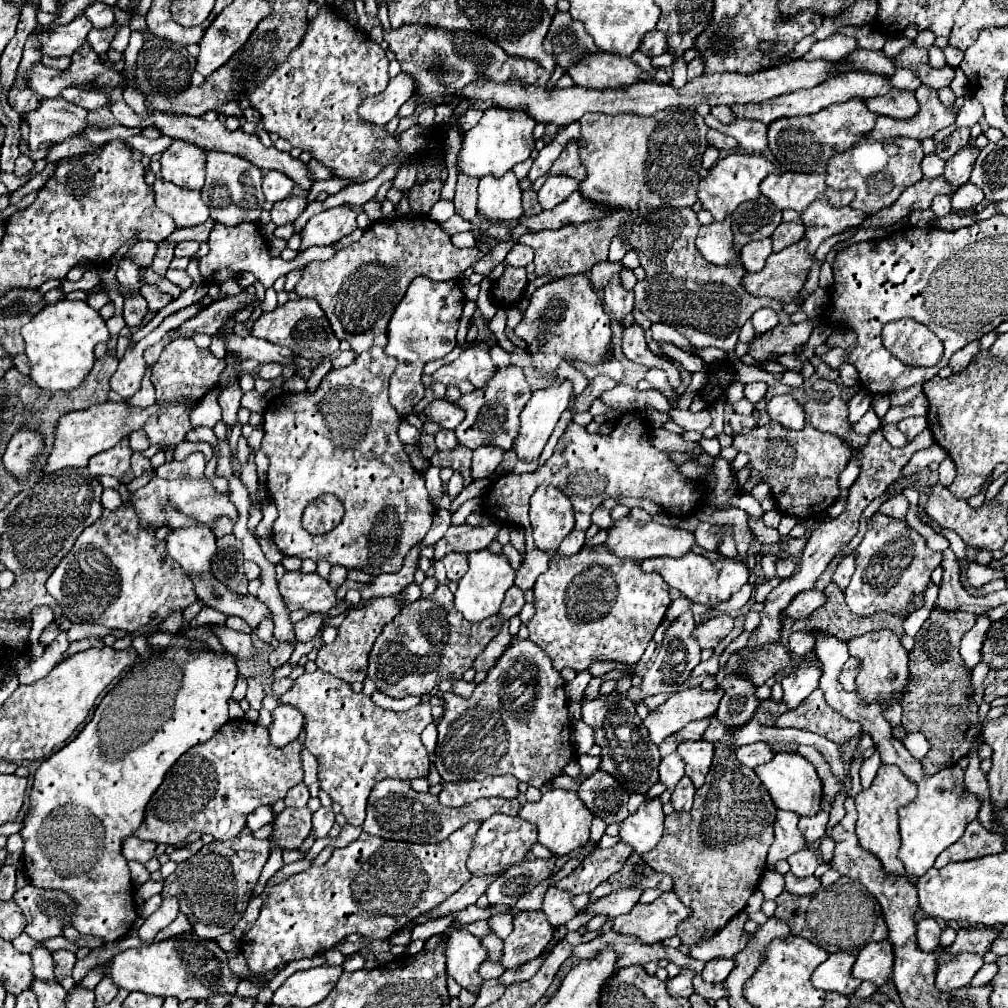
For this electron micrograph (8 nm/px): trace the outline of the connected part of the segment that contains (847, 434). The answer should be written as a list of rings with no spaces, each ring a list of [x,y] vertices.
[[[798,388],[794,392],[794,398],[804,404],[808,422],[814,428],[818,428],[822,432],[832,432],[838,438],[842,438],[844,442],[852,444],[854,448],[868,442],[868,436],[860,436],[852,430],[852,424],[848,420],[848,406],[840,396],[834,396],[828,404],[822,404],[822,402],[814,402],[814,400],[806,398],[802,388]]]

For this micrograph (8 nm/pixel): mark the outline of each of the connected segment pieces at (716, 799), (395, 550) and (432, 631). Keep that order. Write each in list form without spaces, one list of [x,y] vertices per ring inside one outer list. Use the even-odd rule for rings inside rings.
[[[714,742],[714,760],[710,772],[706,774],[704,786],[696,790],[692,810],[668,814],[664,820],[662,840],[656,844],[654,850],[642,854],[642,860],[650,868],[654,868],[656,872],[666,872],[674,878],[674,892],[686,906],[692,908],[692,916],[682,922],[682,930],[678,930],[676,934],[686,946],[692,946],[702,940],[704,932],[712,934],[722,930],[730,918],[744,910],[748,898],[752,896],[752,890],[756,890],[758,880],[766,868],[768,848],[774,842],[772,824],[776,806],[756,772],[738,762],[734,750],[736,748],[724,742]]]
[[[372,348],[370,352],[364,352],[364,354],[358,354],[358,358],[348,366],[348,368],[340,368],[340,370],[330,370],[324,380],[320,382],[318,390],[314,394],[306,394],[306,392],[300,392],[300,394],[282,394],[274,400],[270,400],[266,412],[264,412],[264,438],[262,438],[262,450],[264,454],[270,458],[270,472],[268,472],[268,482],[266,482],[266,490],[268,490],[268,496],[270,500],[276,504],[278,508],[278,518],[274,522],[274,528],[272,528],[272,540],[274,544],[278,546],[278,550],[286,556],[298,556],[300,560],[326,560],[330,562],[332,566],[334,564],[340,564],[348,570],[356,568],[356,570],[362,570],[370,576],[378,576],[378,574],[384,574],[384,572],[398,572],[402,568],[402,562],[404,558],[408,556],[408,552],[420,544],[426,536],[426,532],[430,530],[432,526],[432,514],[434,514],[434,504],[430,502],[430,496],[426,492],[426,486],[424,486],[424,474],[418,474],[414,470],[414,466],[410,464],[410,458],[408,454],[404,452],[404,446],[402,442],[398,440],[398,426],[400,426],[400,416],[398,412],[394,412],[392,404],[388,402],[388,378],[392,376],[394,372],[394,360],[390,360],[390,356],[384,354],[384,348]],[[322,494],[334,494],[336,498],[340,498],[340,502],[344,502],[346,506],[346,514],[344,514],[344,520],[326,536],[312,536],[308,534],[304,528],[302,528],[302,508],[306,508],[314,498],[322,496]]]
[[[438,584],[434,593],[428,600],[416,600],[400,610],[400,614],[382,630],[382,634],[376,638],[374,648],[370,652],[370,666],[368,676],[374,680],[376,688],[392,698],[404,698],[408,694],[412,696],[424,696],[432,692],[442,680],[460,680],[468,668],[472,668],[474,660],[486,648],[486,644],[500,632],[502,622],[498,616],[486,618],[478,624],[468,622],[462,618],[462,614],[454,606],[454,594],[446,584]]]

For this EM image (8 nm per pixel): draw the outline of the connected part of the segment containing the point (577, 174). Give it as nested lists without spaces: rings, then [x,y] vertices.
[[[576,144],[566,146],[566,152],[562,152],[562,156],[554,162],[548,176],[570,176],[576,182],[582,182],[586,178],[586,170],[584,170],[584,166],[580,162]]]

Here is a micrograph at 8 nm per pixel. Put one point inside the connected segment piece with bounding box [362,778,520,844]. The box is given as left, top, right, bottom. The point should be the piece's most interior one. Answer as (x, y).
(395, 812)

